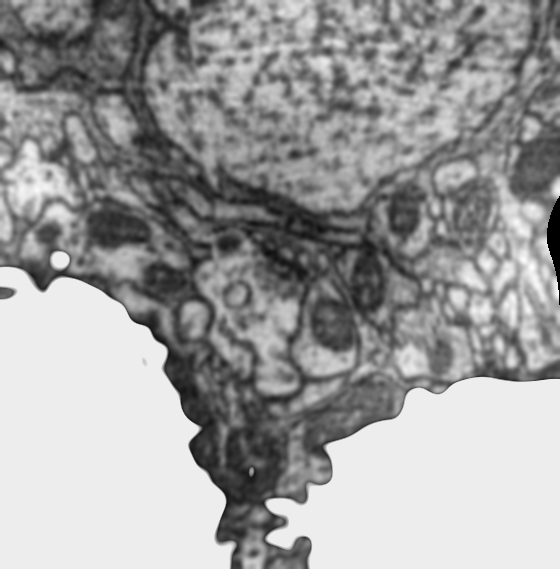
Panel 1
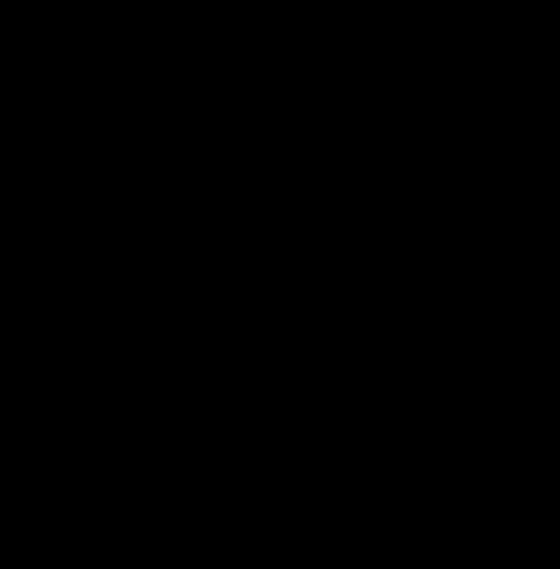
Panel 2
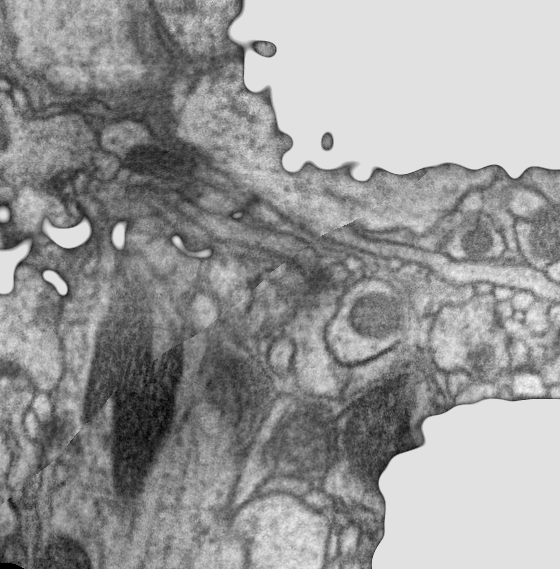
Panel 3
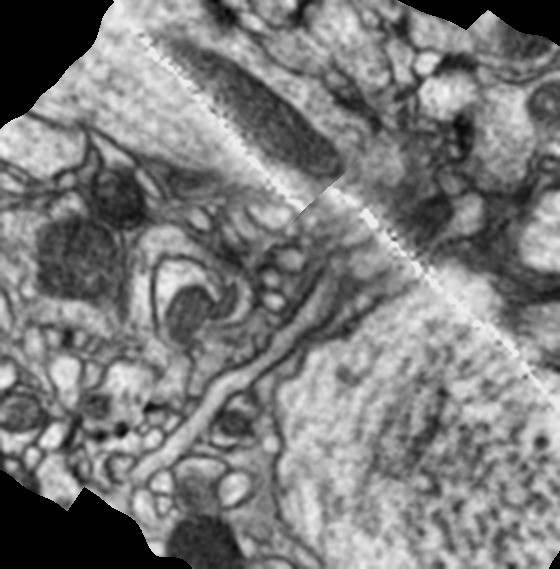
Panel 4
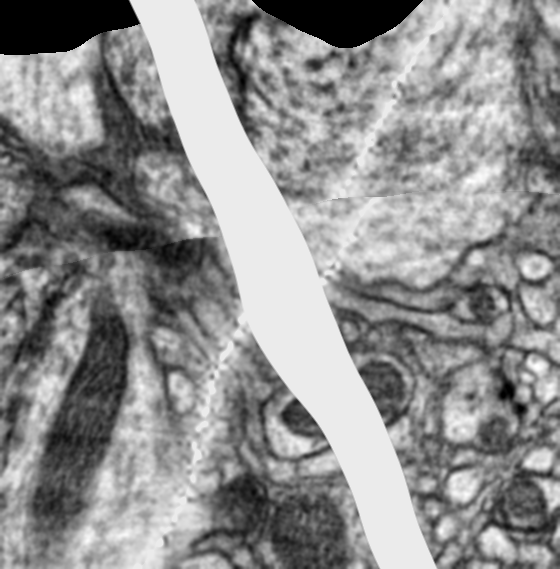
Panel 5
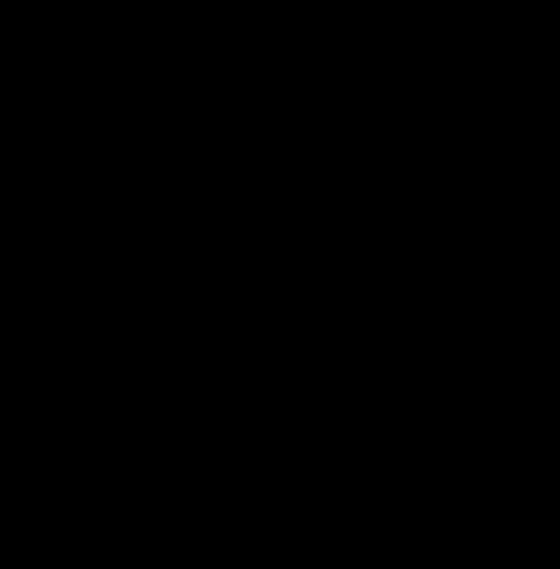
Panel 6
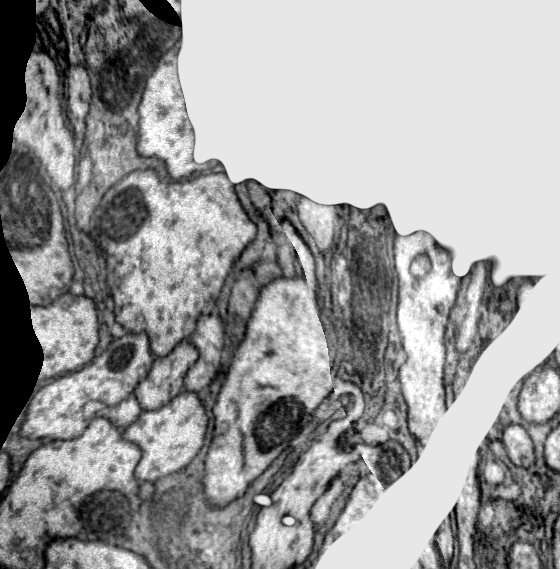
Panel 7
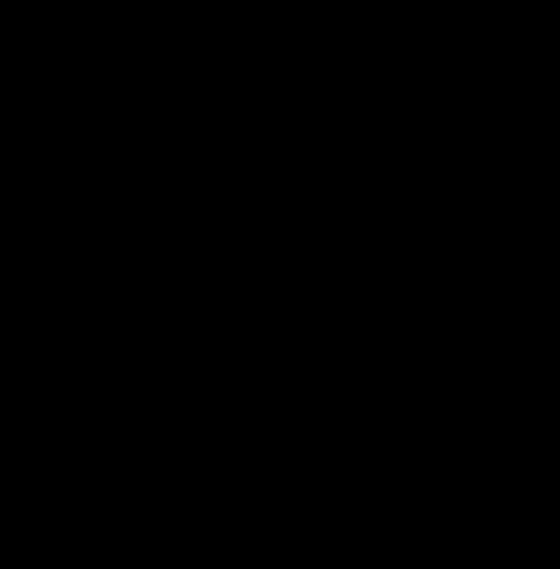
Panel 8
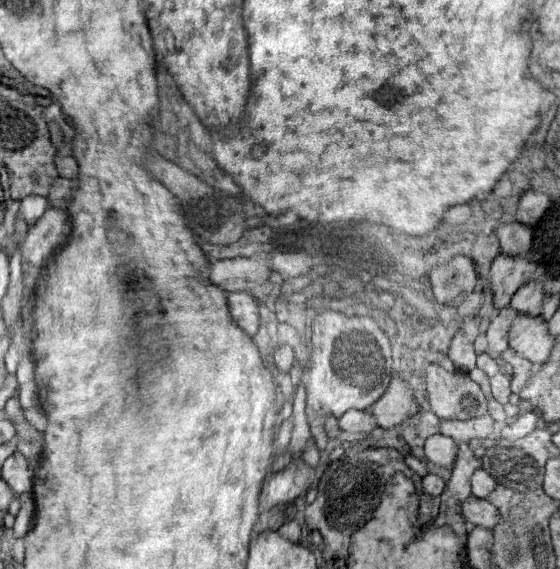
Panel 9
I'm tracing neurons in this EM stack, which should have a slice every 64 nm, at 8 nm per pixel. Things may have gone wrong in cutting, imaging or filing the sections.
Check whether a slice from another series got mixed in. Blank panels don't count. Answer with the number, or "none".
7

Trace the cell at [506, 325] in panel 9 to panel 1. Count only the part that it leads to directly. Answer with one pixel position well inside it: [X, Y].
[458, 298]

